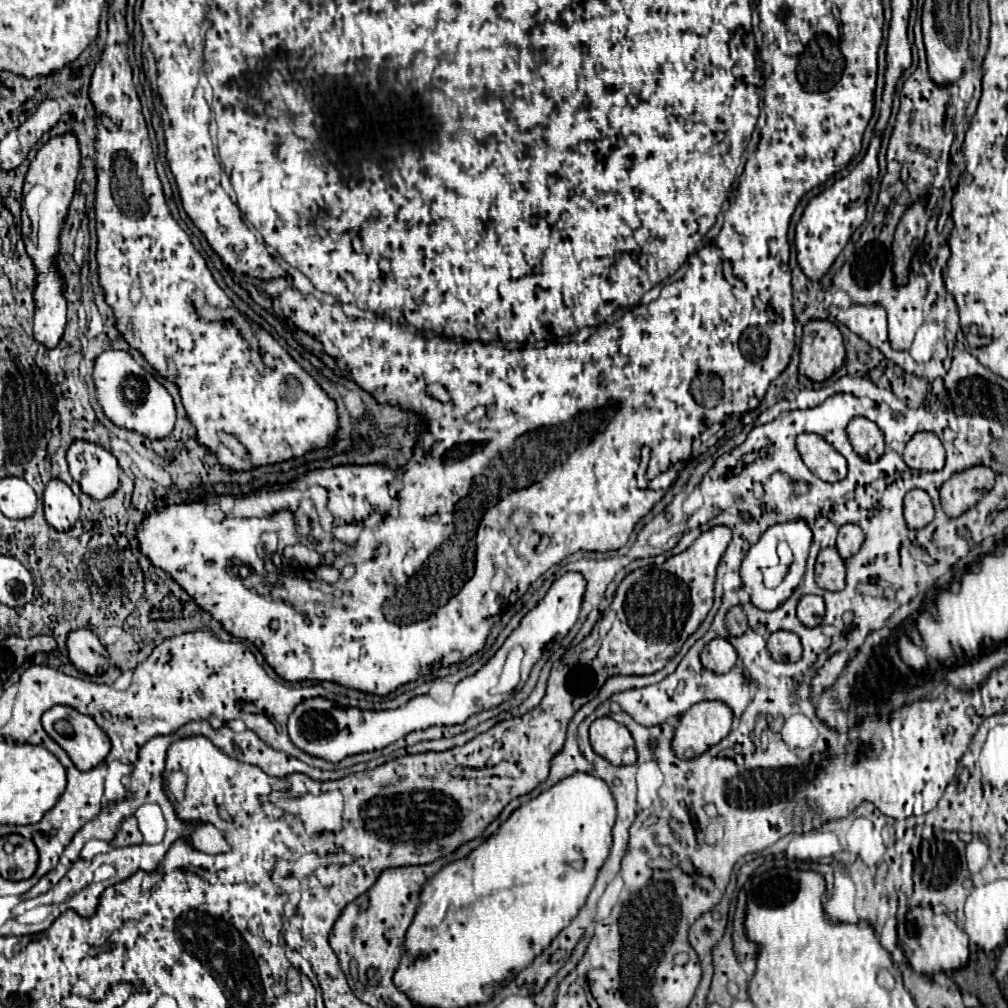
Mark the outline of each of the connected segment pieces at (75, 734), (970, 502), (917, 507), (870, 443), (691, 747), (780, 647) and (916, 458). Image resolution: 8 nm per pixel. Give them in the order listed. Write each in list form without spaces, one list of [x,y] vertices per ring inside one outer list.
[[[56,704],[56,706],[52,706],[50,710],[46,710],[44,716],[42,716],[42,726],[44,726],[46,734],[48,734],[56,744],[60,744],[60,746],[66,750],[66,754],[70,756],[70,760],[74,762],[74,766],[76,766],[78,770],[90,770],[90,768],[98,766],[98,764],[106,758],[106,754],[110,752],[110,740],[108,740],[108,736],[98,728],[98,724],[96,724],[90,716],[80,714],[78,710],[74,710],[74,708],[70,708],[70,706]]]
[[[972,466],[952,474],[952,478],[940,488],[944,512],[948,516],[960,516],[984,496],[984,490],[990,492],[994,488],[994,482],[996,474],[988,466]]]
[[[910,490],[904,498],[904,518],[910,528],[924,528],[934,518],[932,500],[924,490]]]
[[[856,416],[854,420],[850,420],[846,432],[854,452],[862,458],[874,462],[876,458],[880,458],[880,454],[884,454],[884,434],[872,420]]]
[[[704,700],[686,710],[676,728],[672,748],[678,758],[696,758],[732,730],[734,714],[720,700]]]
[[[778,630],[768,638],[768,652],[776,662],[796,662],[802,658],[802,644],[794,632]]]
[[[916,432],[908,440],[902,458],[916,470],[940,470],[944,466],[944,446],[934,432]]]

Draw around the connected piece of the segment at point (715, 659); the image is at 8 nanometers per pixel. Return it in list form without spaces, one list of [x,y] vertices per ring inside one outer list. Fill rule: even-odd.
[[[714,638],[702,650],[700,660],[702,660],[704,668],[708,668],[708,670],[712,670],[716,674],[726,674],[736,664],[738,654],[736,654],[736,648],[730,644],[730,640]]]

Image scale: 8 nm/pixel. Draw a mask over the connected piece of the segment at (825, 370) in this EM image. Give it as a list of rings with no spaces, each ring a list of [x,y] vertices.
[[[810,320],[804,326],[800,344],[800,372],[810,380],[822,382],[844,362],[844,342],[836,324]]]

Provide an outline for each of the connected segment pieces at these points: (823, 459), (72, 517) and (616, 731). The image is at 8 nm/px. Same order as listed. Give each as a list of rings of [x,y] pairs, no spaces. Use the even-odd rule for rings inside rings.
[[[802,432],[796,438],[798,452],[804,464],[824,482],[844,480],[848,474],[848,464],[840,452],[836,452],[822,436]]]
[[[58,478],[50,480],[44,490],[44,514],[52,528],[68,530],[74,526],[80,514],[80,500],[70,486]]]
[[[604,716],[592,722],[590,726],[590,744],[596,754],[608,760],[612,766],[636,764],[638,754],[634,738],[626,726],[618,724],[614,718]]]

